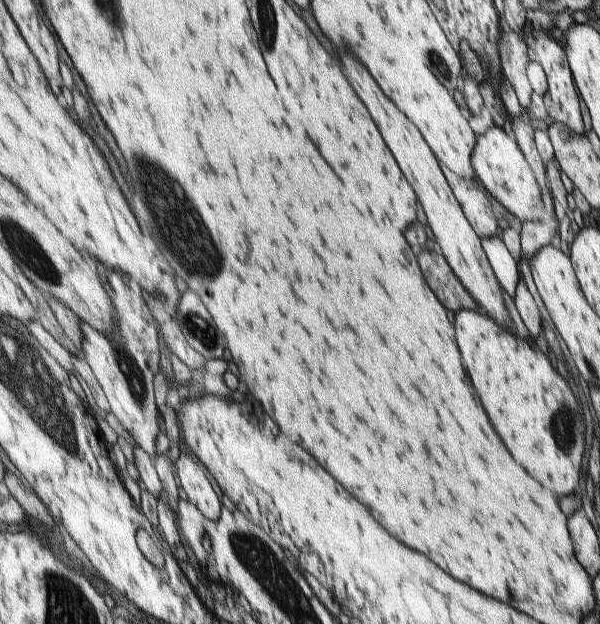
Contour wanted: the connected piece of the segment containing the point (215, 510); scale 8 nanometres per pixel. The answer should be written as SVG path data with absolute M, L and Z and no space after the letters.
M182 454L176 463L182 487L193 502L209 519L219 521L223 517L223 501L211 479L203 472L203 465L193 457Z

